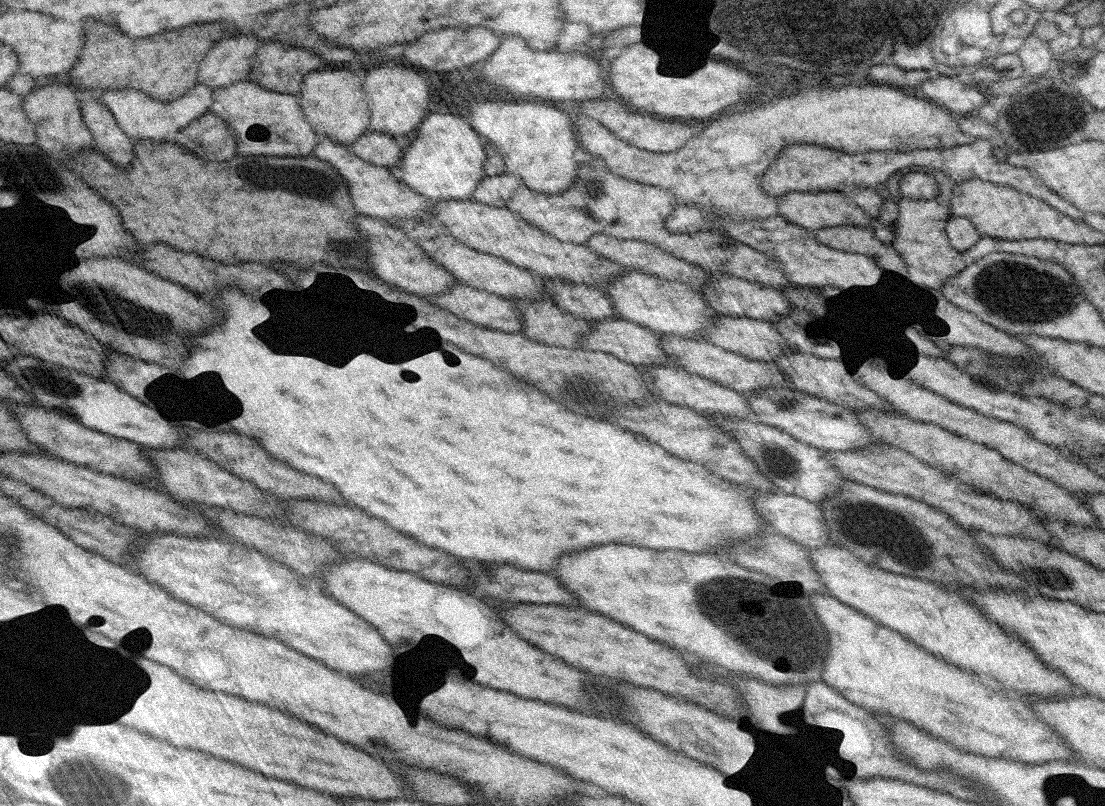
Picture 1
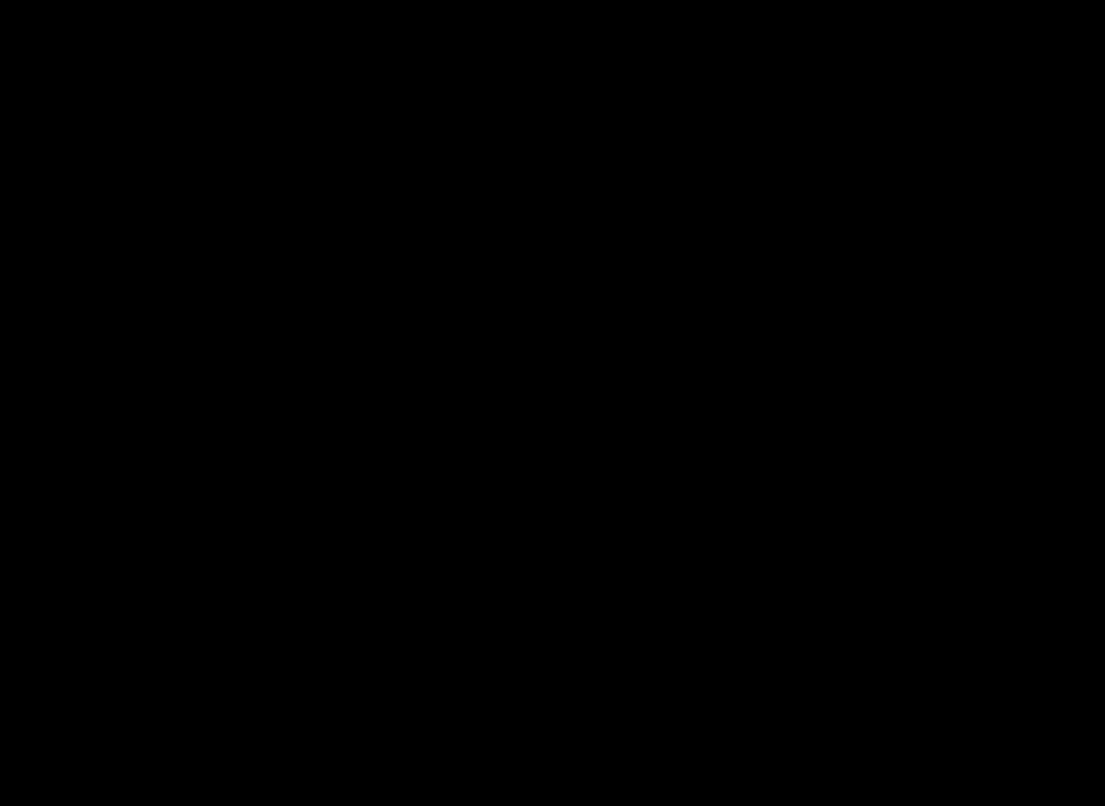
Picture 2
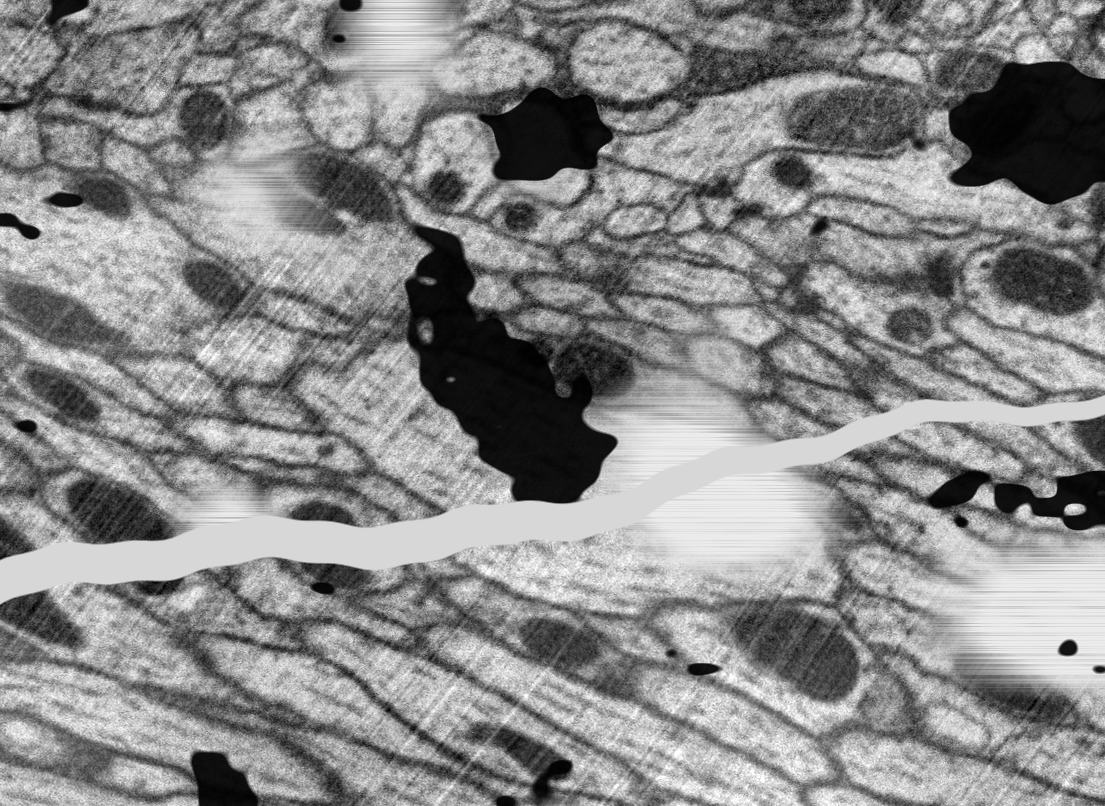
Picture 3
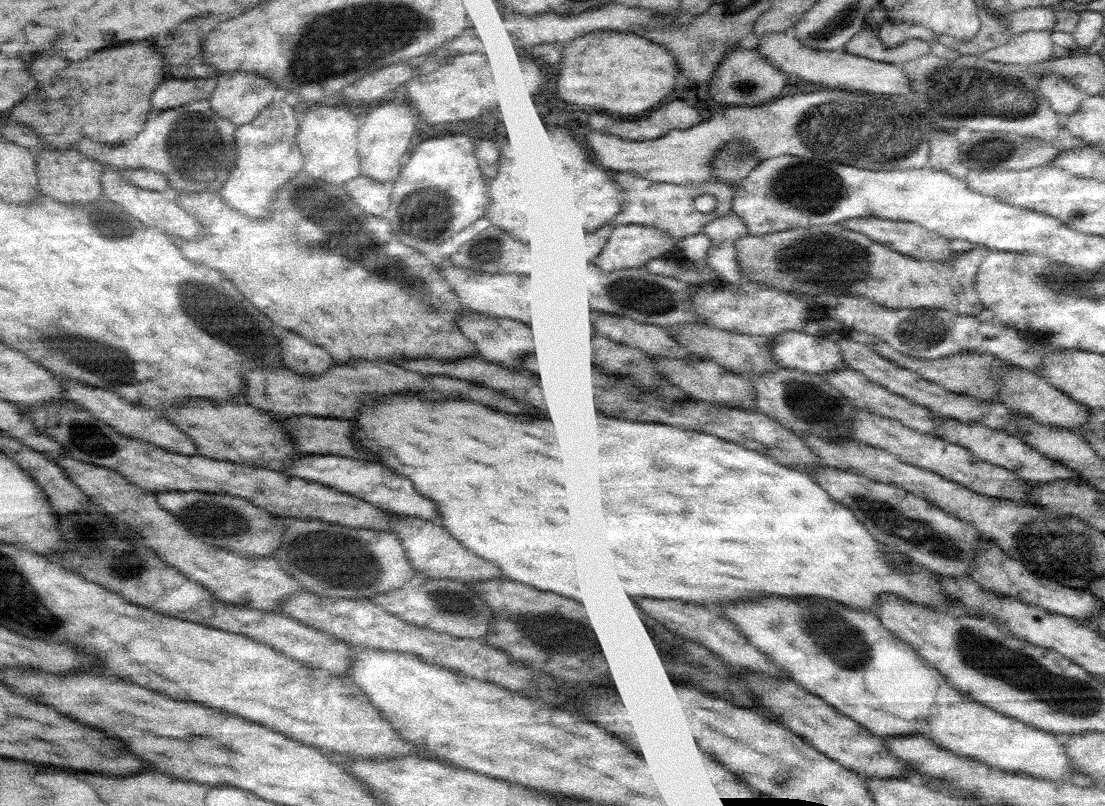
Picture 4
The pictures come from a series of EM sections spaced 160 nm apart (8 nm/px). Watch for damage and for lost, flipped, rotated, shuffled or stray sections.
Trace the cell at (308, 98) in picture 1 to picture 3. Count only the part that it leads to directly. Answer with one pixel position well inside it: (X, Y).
(340, 114)

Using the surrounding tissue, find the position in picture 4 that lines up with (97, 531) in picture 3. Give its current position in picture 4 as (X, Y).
(74, 557)

